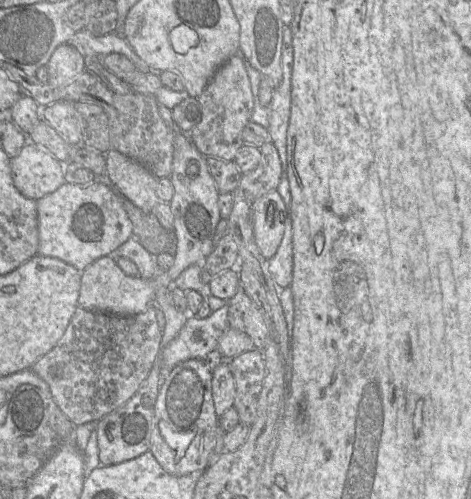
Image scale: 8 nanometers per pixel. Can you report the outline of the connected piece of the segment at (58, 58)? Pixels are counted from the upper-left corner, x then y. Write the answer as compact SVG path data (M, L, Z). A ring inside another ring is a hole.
M70 44L59 45L48 63L48 83L52 87L64 87L72 83L86 70L82 52Z

